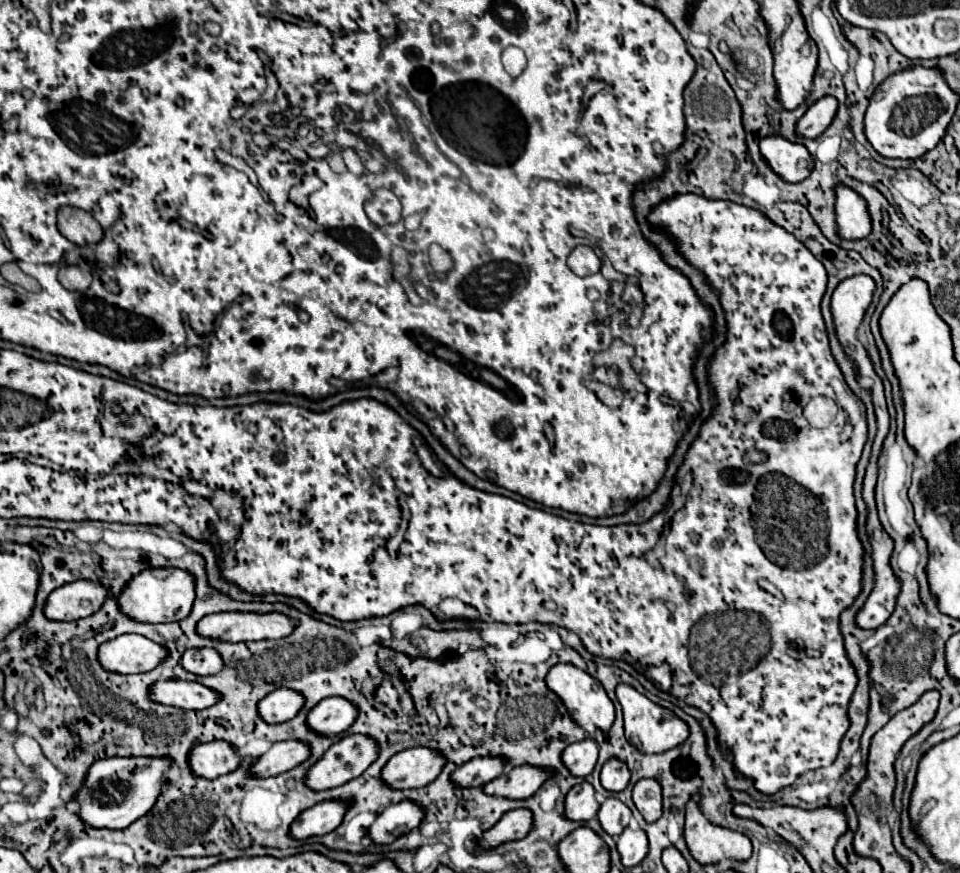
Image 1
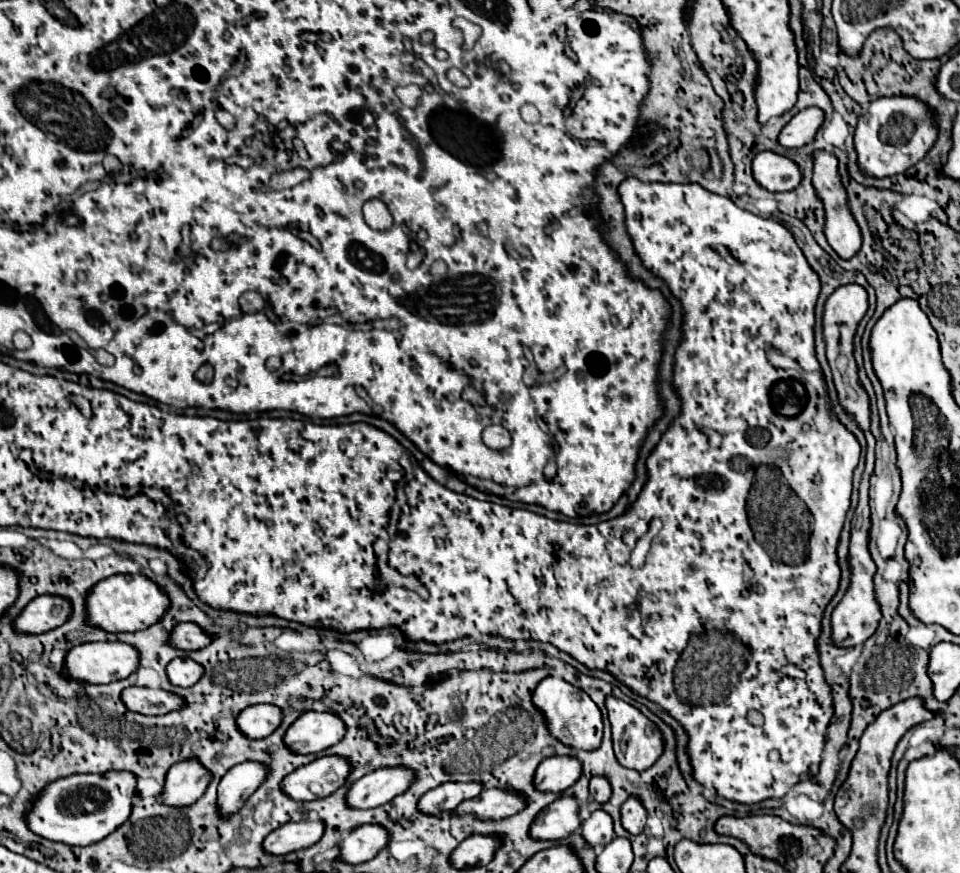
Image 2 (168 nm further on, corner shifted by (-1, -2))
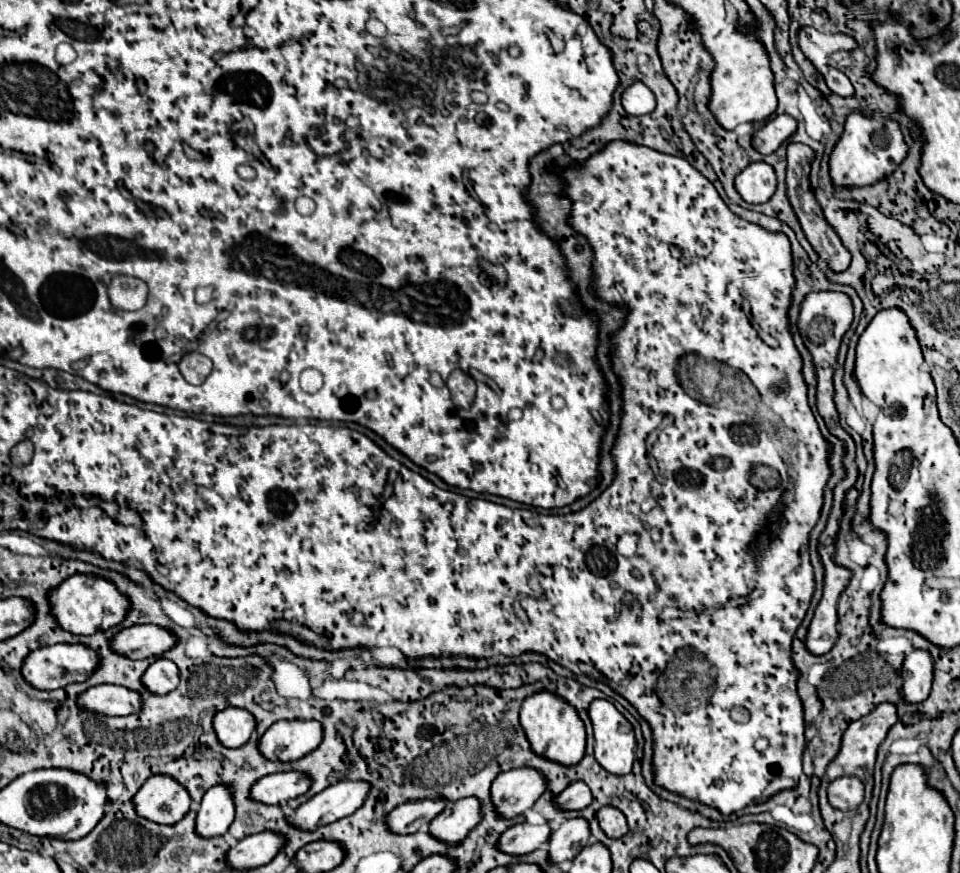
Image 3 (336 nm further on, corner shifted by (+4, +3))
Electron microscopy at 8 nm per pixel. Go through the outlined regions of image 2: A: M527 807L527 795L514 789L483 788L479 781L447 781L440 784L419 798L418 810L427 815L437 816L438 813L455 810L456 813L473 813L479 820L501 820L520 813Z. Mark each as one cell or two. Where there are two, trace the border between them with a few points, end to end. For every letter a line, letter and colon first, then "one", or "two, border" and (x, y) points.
A: two, border (483, 788), (476, 796), (464, 799), (454, 809)

